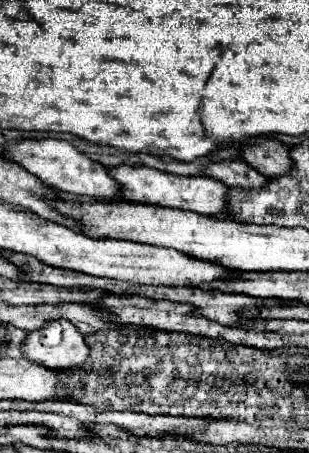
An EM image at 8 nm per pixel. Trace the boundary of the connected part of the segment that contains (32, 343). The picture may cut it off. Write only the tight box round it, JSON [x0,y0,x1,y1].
[22,320,90,370]

